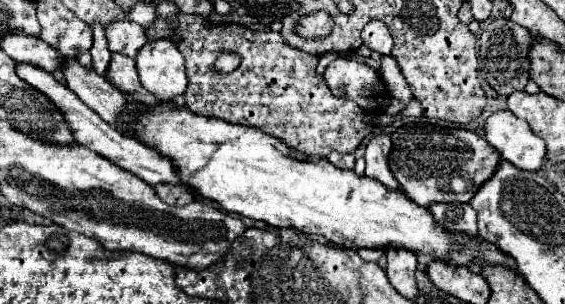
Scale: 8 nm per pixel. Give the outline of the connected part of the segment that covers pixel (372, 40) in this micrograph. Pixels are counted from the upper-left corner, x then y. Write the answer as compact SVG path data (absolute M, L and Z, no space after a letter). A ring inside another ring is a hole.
M371 20L361 30L361 40L363 40L363 44L367 44L373 52L379 52L381 56L389 54L391 46L393 46L393 38L391 38L387 26L383 26L383 22L379 22L379 20Z

